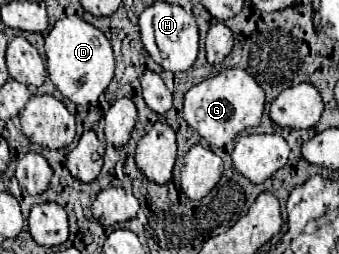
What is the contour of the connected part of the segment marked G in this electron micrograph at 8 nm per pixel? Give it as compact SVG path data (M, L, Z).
M232 67L226 69L202 83L190 87L184 97L184 119L186 123L200 133L212 147L224 147L238 133L250 127L258 127L264 111L264 89L256 83L252 75L244 69Z

